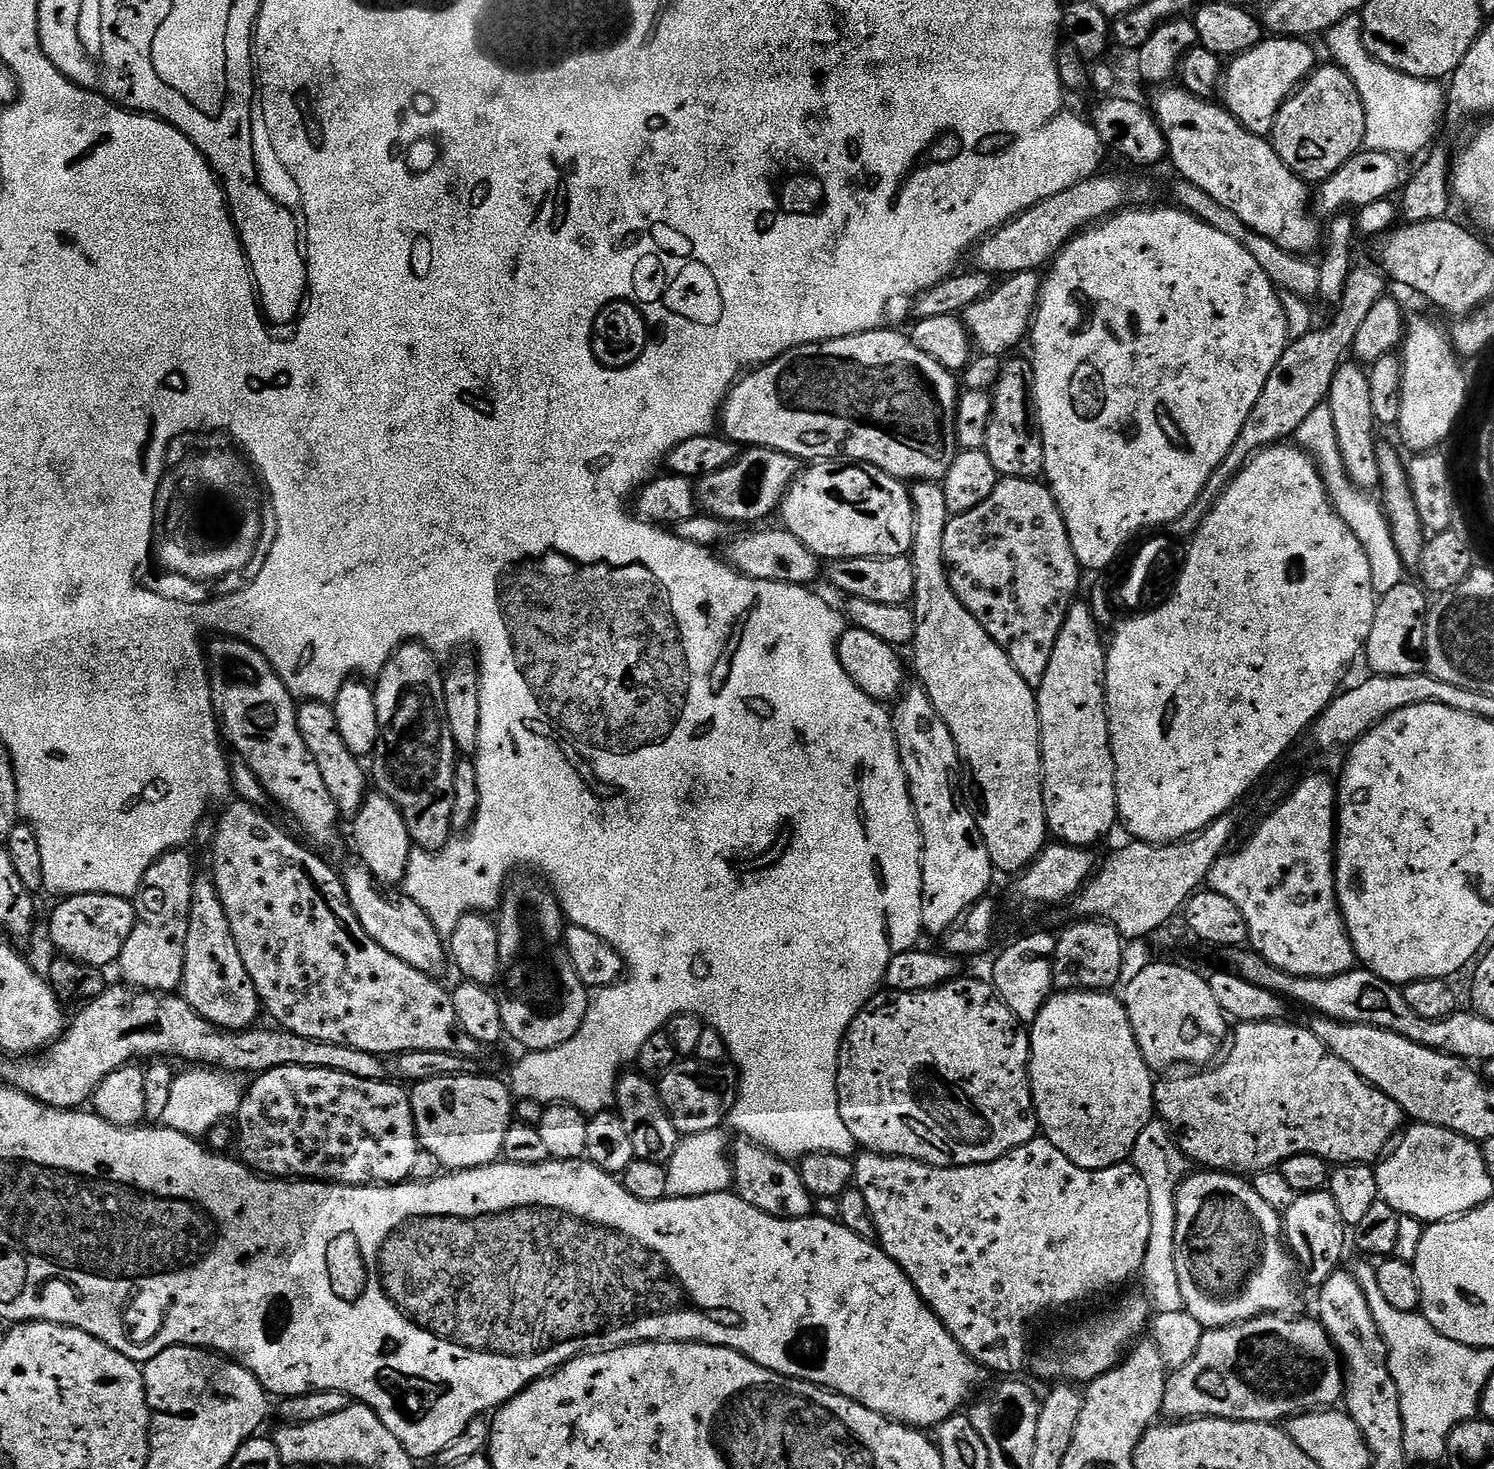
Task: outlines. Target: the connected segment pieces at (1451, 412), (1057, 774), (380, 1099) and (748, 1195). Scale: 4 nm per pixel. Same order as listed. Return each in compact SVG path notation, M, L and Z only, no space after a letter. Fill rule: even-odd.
M1416 316L1407 321L1406 335L1402 345L1402 359L1404 370L1402 376L1402 414L1398 431L1400 431L1399 443L1405 449L1409 448L1409 453L1423 454L1439 449L1440 443L1451 434L1452 428L1457 427L1458 409L1463 399L1464 383L1461 375L1464 370L1461 357L1455 348L1447 331L1444 332L1428 316Z
M1074 602L1066 614L1066 622L1062 622L1062 630L1058 632L1058 642L1054 642L1054 654L1050 654L1050 666L1046 666L1046 674L1042 678L1039 688L1035 689L1036 709L1038 710L1038 722L1040 723L1040 761L1044 767L1044 805L1046 806L1046 822L1049 833L1059 843L1091 849L1092 844L1099 842L1103 836L1112 832L1112 827L1117 827L1116 815L1116 771L1114 770L1114 758L1112 757L1112 739L1108 733L1108 707L1104 705L1104 683L1106 682L1106 670L1108 669L1108 650L1106 640L1100 637L1101 621L1096 619L1092 612L1091 603Z
M287 1064L281 1068L275 1068L269 1072L261 1072L255 1077L256 1080L252 1085L247 1085L246 1091L241 1098L240 1108L237 1110L234 1117L234 1128L238 1133L238 1144L240 1140L240 1153L238 1153L239 1159L243 1163L247 1164L253 1172L265 1177L265 1178L295 1178L297 1180L323 1180L330 1184L349 1184L350 1186L359 1186L359 1184L402 1184L405 1183L411 1177L412 1167L414 1166L414 1158L422 1151L420 1141L416 1139L416 1123L414 1122L414 1114L412 1113L412 1098L407 1087L401 1086L399 1083L388 1084L387 1079L382 1080L367 1080L366 1078L358 1078L354 1074L346 1074L345 1072L339 1072L338 1070L326 1070L325 1068L303 1068L302 1066L294 1066L293 1064Z
M740 1138L737 1141L730 1148L732 1182L737 1196L774 1218L793 1220L813 1215L814 1198L810 1190L806 1190L806 1182L802 1182L799 1167L793 1161L774 1155L753 1140Z

